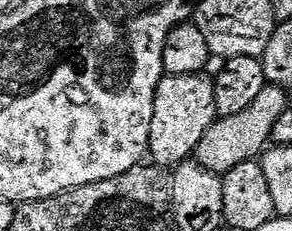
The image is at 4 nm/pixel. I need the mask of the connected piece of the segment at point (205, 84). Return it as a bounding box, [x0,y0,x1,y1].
[147,74,216,166]

